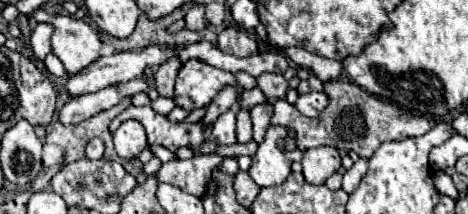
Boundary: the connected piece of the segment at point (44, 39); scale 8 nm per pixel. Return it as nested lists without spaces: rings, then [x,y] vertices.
[[[38,24],[30,36],[30,48],[36,52],[38,60],[44,60],[46,52],[50,52],[50,38],[52,38],[52,26]]]

